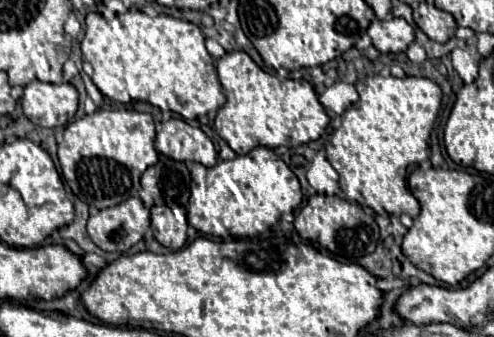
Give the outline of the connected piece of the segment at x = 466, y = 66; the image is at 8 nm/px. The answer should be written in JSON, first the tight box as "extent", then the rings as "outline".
{"extent":[452,48,478,84],"outline":[[[454,48],[452,54],[452,66],[454,70],[458,72],[458,76],[464,80],[464,84],[470,84],[478,78],[478,64],[476,60],[470,56],[468,50],[462,50],[462,48]]]}

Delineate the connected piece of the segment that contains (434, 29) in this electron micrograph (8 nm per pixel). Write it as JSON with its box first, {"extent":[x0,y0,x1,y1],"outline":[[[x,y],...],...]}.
{"extent":[414,2,456,42],"outline":[[[428,2],[414,4],[414,22],[434,42],[446,42],[456,32],[454,18]]]}

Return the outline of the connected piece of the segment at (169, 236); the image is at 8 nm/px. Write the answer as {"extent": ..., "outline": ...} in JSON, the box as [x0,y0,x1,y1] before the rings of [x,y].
{"extent":[150,204,208,250],"outline":[[[162,204],[154,206],[150,210],[150,220],[154,238],[170,248],[170,250],[178,250],[182,248],[187,240],[195,238],[208,237],[208,234],[188,235],[187,231],[192,228],[188,224],[188,206],[186,210],[174,210],[174,206]]]}

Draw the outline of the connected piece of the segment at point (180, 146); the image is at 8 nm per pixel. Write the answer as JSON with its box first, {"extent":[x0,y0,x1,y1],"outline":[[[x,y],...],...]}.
{"extent":[156,118,218,168],"outline":[[[170,118],[162,124],[162,130],[156,134],[156,150],[172,160],[194,160],[208,168],[214,166],[218,158],[212,140],[200,128],[194,128],[180,118]]]}

